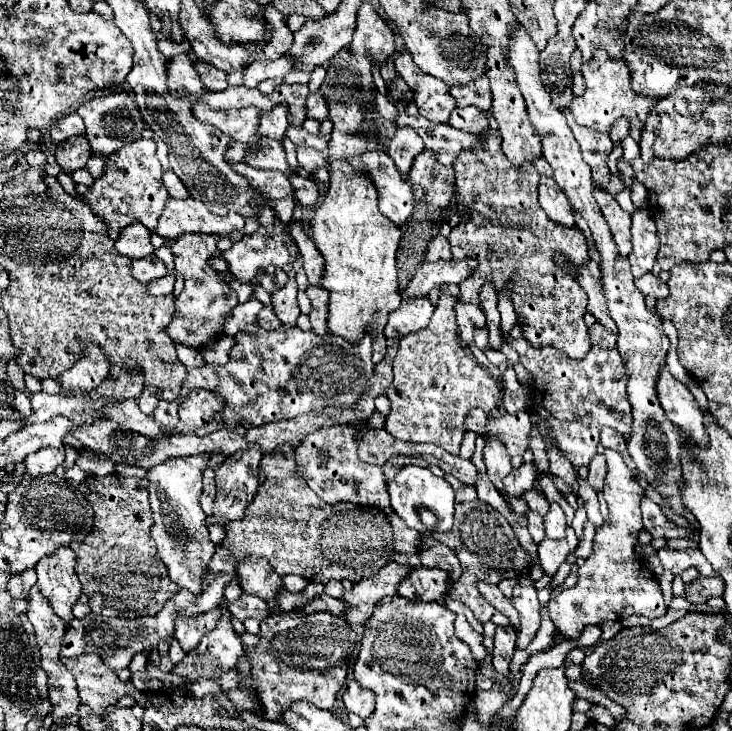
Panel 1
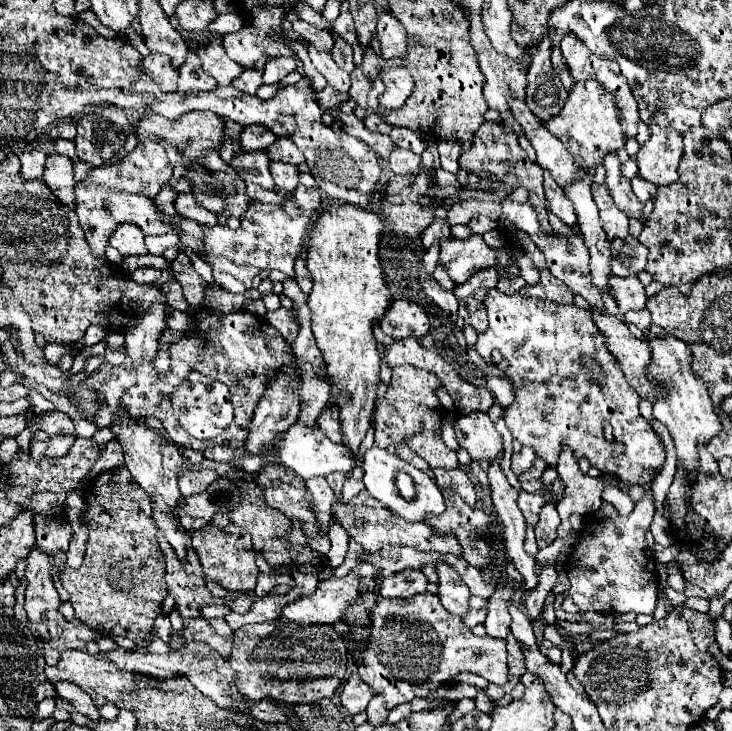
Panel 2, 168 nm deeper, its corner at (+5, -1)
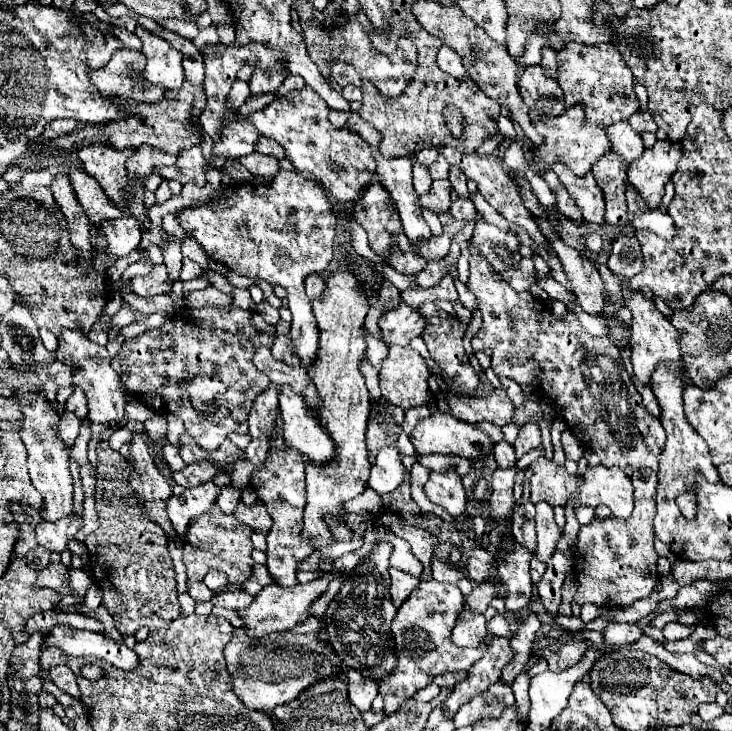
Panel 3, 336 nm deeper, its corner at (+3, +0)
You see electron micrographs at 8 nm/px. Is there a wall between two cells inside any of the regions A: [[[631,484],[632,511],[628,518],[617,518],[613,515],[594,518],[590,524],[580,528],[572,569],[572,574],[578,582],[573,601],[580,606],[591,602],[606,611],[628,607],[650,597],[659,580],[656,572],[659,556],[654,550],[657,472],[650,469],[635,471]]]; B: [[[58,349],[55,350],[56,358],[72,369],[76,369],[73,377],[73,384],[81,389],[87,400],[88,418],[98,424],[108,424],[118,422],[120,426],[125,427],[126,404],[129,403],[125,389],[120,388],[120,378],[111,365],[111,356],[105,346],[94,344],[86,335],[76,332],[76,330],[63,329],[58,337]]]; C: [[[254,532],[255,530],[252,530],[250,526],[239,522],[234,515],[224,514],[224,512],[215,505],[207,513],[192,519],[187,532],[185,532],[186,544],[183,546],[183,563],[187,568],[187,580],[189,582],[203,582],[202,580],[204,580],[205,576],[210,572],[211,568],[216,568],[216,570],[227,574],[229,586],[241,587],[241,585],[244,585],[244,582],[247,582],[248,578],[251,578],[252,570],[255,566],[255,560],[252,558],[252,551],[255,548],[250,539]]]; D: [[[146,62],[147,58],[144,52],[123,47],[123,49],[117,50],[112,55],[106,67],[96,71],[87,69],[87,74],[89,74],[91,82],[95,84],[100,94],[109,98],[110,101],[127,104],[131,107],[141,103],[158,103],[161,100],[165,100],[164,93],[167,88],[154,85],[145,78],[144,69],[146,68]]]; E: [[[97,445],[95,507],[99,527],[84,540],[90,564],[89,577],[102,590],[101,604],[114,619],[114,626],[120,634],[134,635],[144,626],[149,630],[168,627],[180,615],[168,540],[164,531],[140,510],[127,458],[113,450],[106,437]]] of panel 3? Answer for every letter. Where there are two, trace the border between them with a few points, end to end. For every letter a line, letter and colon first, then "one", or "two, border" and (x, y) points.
A: one
B: one
C: one
D: one
E: one

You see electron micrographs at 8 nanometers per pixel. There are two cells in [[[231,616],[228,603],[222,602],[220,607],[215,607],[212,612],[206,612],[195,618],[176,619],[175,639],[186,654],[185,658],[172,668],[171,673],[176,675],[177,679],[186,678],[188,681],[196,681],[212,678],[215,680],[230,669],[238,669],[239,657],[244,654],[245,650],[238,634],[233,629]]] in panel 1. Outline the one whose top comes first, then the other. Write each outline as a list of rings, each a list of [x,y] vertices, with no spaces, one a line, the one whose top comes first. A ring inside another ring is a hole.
[[[222,602],[220,604],[220,616],[215,628],[201,639],[199,645],[193,650],[192,655],[185,655],[185,658],[172,668],[171,673],[176,675],[177,679],[186,678],[188,681],[196,681],[203,678],[212,678],[212,680],[215,680],[230,669],[238,669],[239,657],[244,654],[245,650],[239,636],[237,636],[238,634],[233,629],[231,616],[228,603]]]
[[[215,607],[212,612],[206,612],[195,618],[176,619],[174,624],[175,639],[179,642],[186,655],[192,655],[201,639],[215,628],[219,616],[220,607]]]

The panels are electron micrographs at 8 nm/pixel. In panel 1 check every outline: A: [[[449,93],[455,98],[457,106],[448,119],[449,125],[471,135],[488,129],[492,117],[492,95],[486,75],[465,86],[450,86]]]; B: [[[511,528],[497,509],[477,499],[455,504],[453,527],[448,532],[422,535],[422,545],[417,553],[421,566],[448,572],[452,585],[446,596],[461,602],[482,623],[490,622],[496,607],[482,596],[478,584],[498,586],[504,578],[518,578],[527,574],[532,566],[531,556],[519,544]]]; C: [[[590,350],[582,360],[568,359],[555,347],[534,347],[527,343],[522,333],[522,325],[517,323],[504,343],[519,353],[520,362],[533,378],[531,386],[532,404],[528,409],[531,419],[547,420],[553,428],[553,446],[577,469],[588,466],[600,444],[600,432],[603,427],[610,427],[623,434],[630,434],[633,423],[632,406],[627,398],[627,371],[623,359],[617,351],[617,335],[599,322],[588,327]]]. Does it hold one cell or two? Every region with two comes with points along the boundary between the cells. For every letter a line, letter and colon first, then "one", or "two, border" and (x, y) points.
A: two, border (457, 107), (471, 104), (489, 110)
B: two, border (432, 534), (452, 551), (460, 564), (461, 572), (452, 583)
C: one

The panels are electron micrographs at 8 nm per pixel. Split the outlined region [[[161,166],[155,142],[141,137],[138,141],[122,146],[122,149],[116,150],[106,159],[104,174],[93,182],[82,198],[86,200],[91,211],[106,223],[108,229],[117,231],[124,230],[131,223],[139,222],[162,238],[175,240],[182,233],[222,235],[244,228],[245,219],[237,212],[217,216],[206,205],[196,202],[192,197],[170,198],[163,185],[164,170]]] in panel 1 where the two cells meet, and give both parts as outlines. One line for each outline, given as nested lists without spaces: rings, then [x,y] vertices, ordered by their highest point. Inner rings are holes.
[[[141,137],[116,150],[106,159],[104,174],[95,180],[90,189],[82,195],[88,206],[108,229],[122,231],[131,223],[139,222],[149,231],[154,231],[160,215],[170,199],[162,174],[164,172],[156,154],[156,144],[152,139]]]
[[[192,197],[170,198],[153,232],[167,240],[175,240],[182,233],[231,234],[242,230],[244,226],[245,219],[237,212],[217,216],[206,205],[196,202]]]

